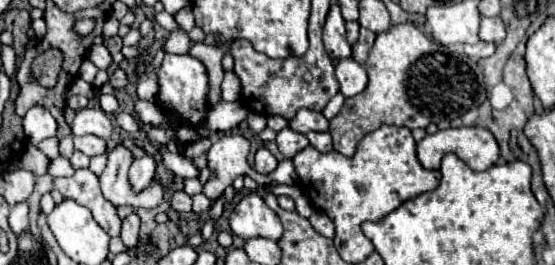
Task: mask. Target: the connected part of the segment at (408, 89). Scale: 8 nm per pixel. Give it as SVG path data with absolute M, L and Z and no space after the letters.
M413 23L395 25L379 33L365 63L369 83L359 95L345 99L343 109L331 119L333 149L349 157L357 143L381 125L425 129L429 123L453 121L487 99L483 71L465 53L433 43Z

